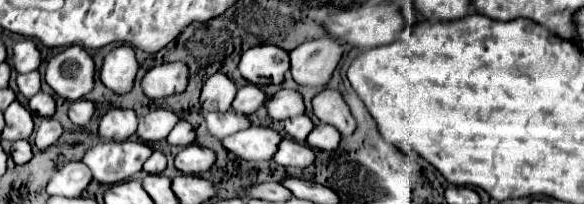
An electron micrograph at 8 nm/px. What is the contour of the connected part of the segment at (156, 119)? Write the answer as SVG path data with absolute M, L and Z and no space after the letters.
M155 109L143 117L139 117L137 135L143 141L161 141L175 127L179 117L171 109Z

